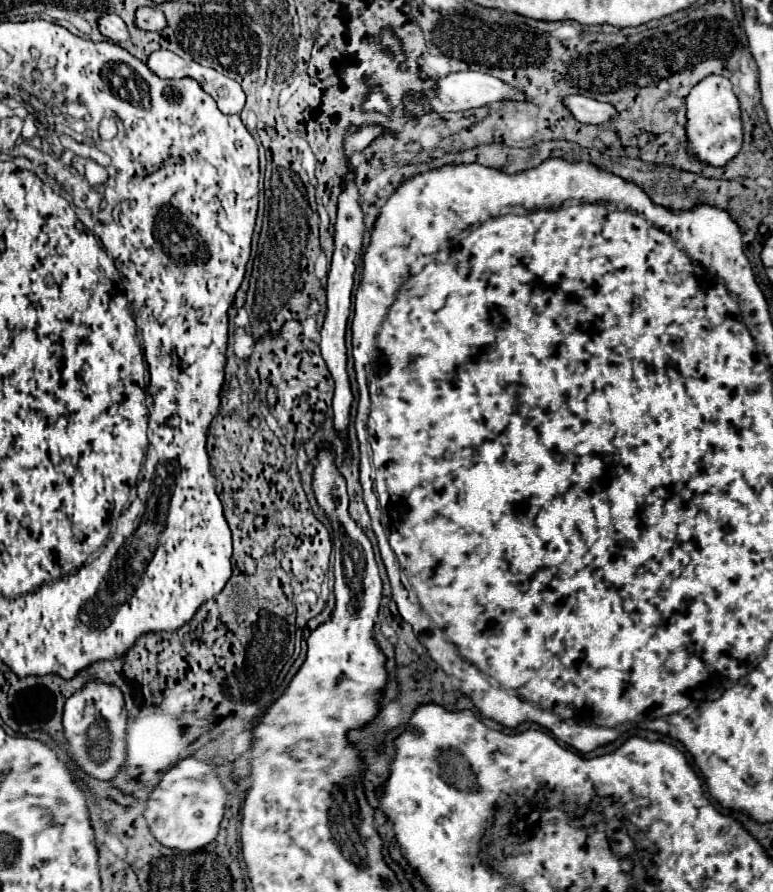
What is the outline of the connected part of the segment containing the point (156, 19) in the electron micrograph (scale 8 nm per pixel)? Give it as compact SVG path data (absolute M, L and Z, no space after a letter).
M139 8L135 22L141 30L163 30L167 26L165 14L159 8Z

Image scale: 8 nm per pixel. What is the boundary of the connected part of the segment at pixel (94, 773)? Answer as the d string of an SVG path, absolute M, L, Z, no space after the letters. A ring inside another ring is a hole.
M89 682L65 702L63 732L75 764L97 780L113 780L125 762L125 728L127 710L123 694L113 684Z

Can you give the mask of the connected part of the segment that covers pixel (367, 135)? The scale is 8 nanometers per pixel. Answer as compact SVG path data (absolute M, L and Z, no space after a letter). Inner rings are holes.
M349 126L349 134L345 138L345 156L351 158L353 154L359 154L363 148L367 148L377 136L381 134L379 126Z

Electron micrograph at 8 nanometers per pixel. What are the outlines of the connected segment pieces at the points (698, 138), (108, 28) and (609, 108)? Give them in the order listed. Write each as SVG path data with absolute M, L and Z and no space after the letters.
M711 74L701 80L685 100L687 108L687 150L695 160L701 160L709 166L725 166L733 160L743 144L743 128L741 128L741 112L737 96L733 94L731 82L725 76Z
M105 14L99 20L99 30L103 36L111 38L113 42L125 42L129 38L127 24L117 14Z
M583 94L567 96L565 106L579 122L585 122L585 124L605 124L617 116L617 108L613 104L587 98Z

